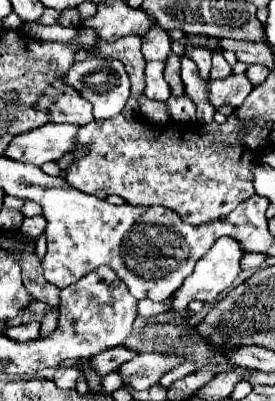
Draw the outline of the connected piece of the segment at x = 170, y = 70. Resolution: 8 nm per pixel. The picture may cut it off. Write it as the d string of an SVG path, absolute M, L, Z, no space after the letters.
M172 54L166 60L164 78L172 88L172 96L184 96L184 84L182 84L182 78L180 78L180 58L176 54Z

